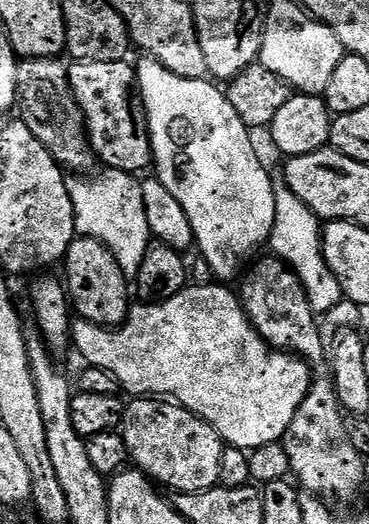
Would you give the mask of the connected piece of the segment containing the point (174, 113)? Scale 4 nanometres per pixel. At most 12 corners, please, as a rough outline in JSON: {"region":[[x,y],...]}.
{"region":[[135,64],[155,178],[239,280],[276,187],[227,94]]}

